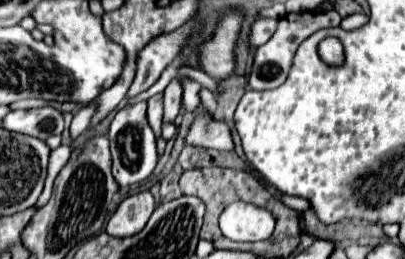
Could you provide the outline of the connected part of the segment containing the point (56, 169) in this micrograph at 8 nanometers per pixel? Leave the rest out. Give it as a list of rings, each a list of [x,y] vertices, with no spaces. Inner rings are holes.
[[[64,144],[58,146],[56,150],[52,150],[52,154],[50,154],[50,164],[48,164],[48,176],[46,176],[46,184],[44,184],[44,192],[42,192],[42,196],[38,198],[38,202],[34,204],[34,208],[40,208],[40,206],[46,204],[46,200],[50,200],[54,180],[56,180],[56,176],[60,174],[60,170],[66,166],[66,162],[68,162],[68,158],[70,158],[70,152],[72,152],[72,148],[70,148],[70,146],[64,146]]]

